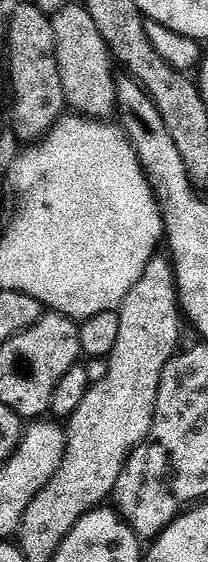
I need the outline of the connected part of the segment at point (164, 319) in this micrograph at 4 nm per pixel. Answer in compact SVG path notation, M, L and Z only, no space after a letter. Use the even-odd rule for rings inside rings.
M159 233L153 238L147 261L140 264L141 272L125 294L124 303L120 304L121 332L118 335L117 346L108 360L109 372L101 380L90 386L82 403L68 416L68 443L65 446L65 456L58 471L51 477L49 484L31 501L24 517L24 526L41 527L45 539L56 544L65 538L65 534L81 520L87 512L102 506L108 500L121 476L129 454L139 446L147 436L153 424L153 414L157 404L157 394L167 361L175 357L190 342L191 324L181 307L179 297L179 273L175 269L175 249L171 245L168 234Z

